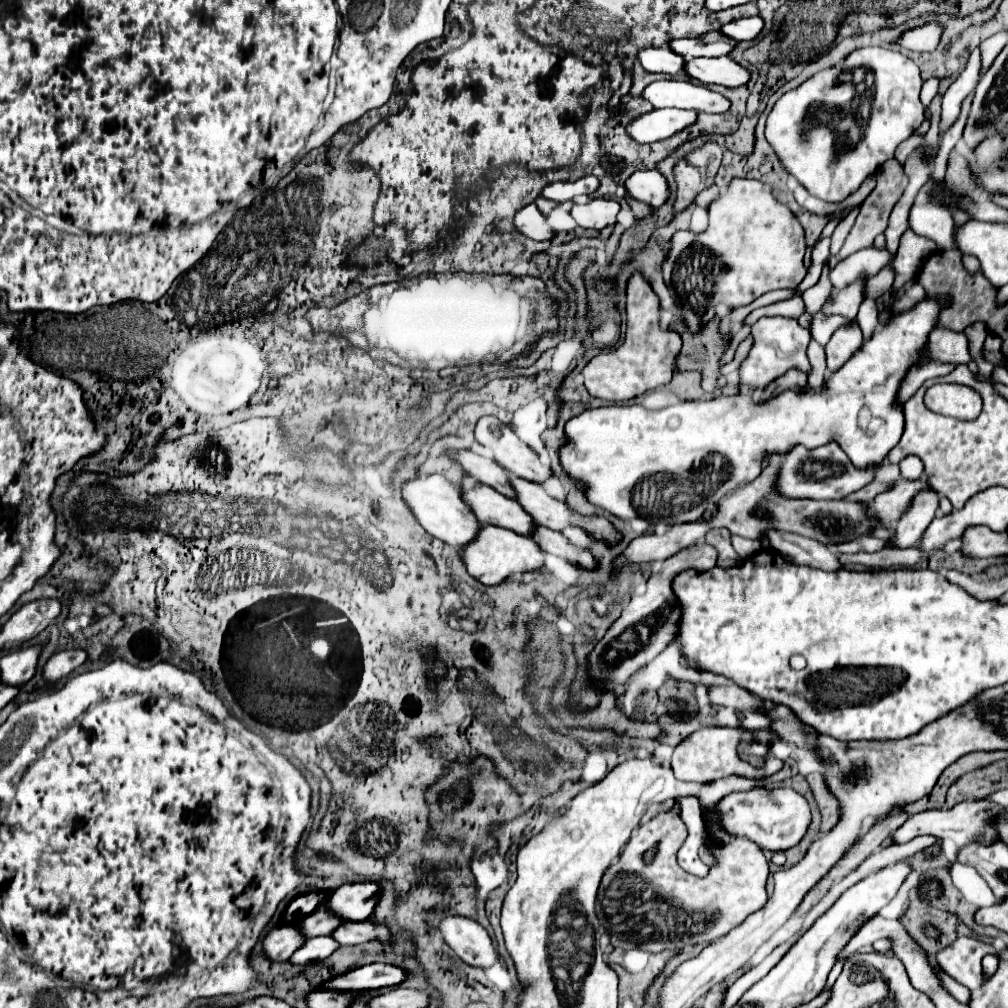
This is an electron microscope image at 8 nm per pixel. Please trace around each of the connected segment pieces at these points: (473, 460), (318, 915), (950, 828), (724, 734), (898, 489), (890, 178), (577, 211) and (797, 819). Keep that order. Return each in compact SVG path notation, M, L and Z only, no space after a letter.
M472 448L472 450L454 450L452 456L464 466L464 470L474 480L478 480L486 486L492 486L494 490L498 490L500 494L504 494L508 498L516 498L516 494L512 492L512 484L510 484L512 476L506 472L506 468L496 464L496 460L484 456L476 448Z
M320 906L316 912L312 912L300 922L300 928L308 938L314 938L314 936L332 934L342 922L346 922L342 916L336 916L334 912L324 912L324 906Z
M976 800L976 802L962 802L956 804L952 810L926 810L920 814L910 816L902 828L898 828L892 836L894 842L908 842L920 834L932 834L936 838L948 838L952 840L958 848L970 844L970 842L980 842L980 844L994 844L1000 842L1000 834L996 832L996 820L1000 818L1000 814L1004 812L1002 806L998 806L996 802L990 800Z
M702 728L694 732L690 738L686 738L672 756L672 770L678 780L690 780L690 782L714 782L718 778L726 776L746 776L746 778L756 778L756 776L768 776L774 774L782 768L782 760L774 758L772 754L766 754L766 762L762 768L754 768L748 762L740 760L736 754L738 742L742 740L742 728Z
M896 480L888 492L876 496L868 504L868 514L878 518L882 526L890 526L900 520L900 516L910 506L914 494L922 488L926 488L924 480Z
M888 160L888 162L884 162L884 164L878 168L878 172L876 172L878 184L876 184L876 188L870 192L870 196L862 202L862 208L860 208L860 214L858 214L858 218L856 218L856 224L852 226L852 230L850 230L850 234L848 234L846 242L844 242L844 246L842 246L842 250L840 250L840 256L842 256L842 258L846 258L846 256L850 256L852 252L858 252L858 250L862 250L862 248L870 248L872 242L874 242L874 238L886 230L886 226L888 226L888 216L890 216L894 204L896 204L896 202L900 200L900 196L902 196L902 176L904 176L902 166L900 166L896 160Z
M596 198L590 204L572 206L572 218L578 222L578 226L592 228L592 230L614 226L618 212L620 212L620 204L614 200L604 200L604 198Z
M754 788L748 792L732 792L718 804L718 818L724 830L732 836L746 836L764 850L786 850L796 846L808 830L808 802L792 788Z

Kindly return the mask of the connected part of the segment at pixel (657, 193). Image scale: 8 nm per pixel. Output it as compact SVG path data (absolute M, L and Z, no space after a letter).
M640 170L626 180L626 188L632 198L646 202L654 208L668 200L668 182L658 170Z

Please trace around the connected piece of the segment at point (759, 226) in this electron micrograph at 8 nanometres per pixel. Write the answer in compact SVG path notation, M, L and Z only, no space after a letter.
M734 178L724 196L720 196L710 206L710 226L704 234L696 232L676 232L672 238L670 254L662 266L664 282L670 290L674 290L676 302L682 308L684 322L692 332L698 330L700 322L710 322L716 318L714 304L724 302L728 308L740 308L744 304L752 304L756 298L770 290L780 288L796 288L806 276L804 268L804 228L790 212L788 206L782 206L770 190L762 190L762 182L758 180L742 180Z

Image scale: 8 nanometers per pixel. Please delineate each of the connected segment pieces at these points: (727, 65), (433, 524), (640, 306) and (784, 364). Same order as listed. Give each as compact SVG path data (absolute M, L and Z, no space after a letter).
M730 56L686 60L686 72L704 84L720 84L726 88L738 88L750 82L750 70L734 62Z
M440 474L424 476L408 482L402 490L402 496L416 514L418 522L424 526L424 530L450 546L470 544L476 538L476 532L480 532L482 528L480 520L476 520L476 516L472 516L472 510L468 510L468 504L464 504L462 488L458 484L452 484L448 478Z
M634 274L626 288L626 338L624 344L614 352L600 352L594 356L586 368L582 370L586 390L602 400L608 402L624 402L632 400L648 390L654 390L662 384L668 384L674 370L674 358L682 348L680 334L668 330L660 330L660 302L650 284L640 276Z
M760 318L752 326L754 346L748 354L748 358L740 366L740 384L764 388L778 376L782 376L790 368L798 368L804 372L810 372L810 364L806 358L806 348L810 342L810 332L804 330L794 318Z

